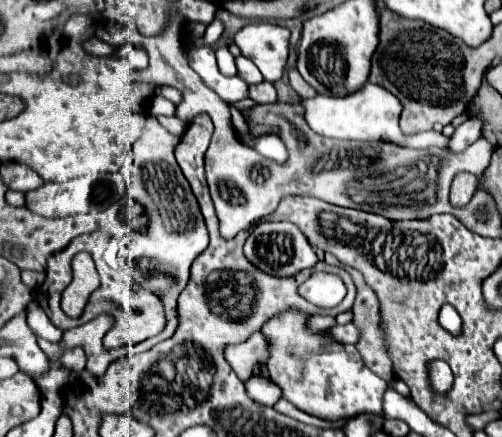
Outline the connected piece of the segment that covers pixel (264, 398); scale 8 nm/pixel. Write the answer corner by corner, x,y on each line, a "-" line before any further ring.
252,377
246,383
246,391
252,399
256,399
256,403
268,405
268,407
272,407
282,397
280,387
276,383
272,383
270,379
262,379
262,377

